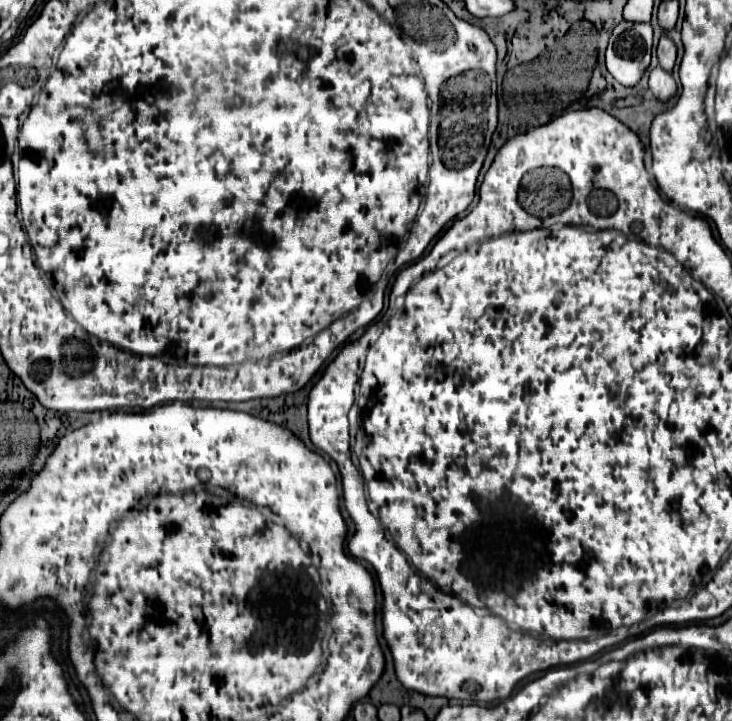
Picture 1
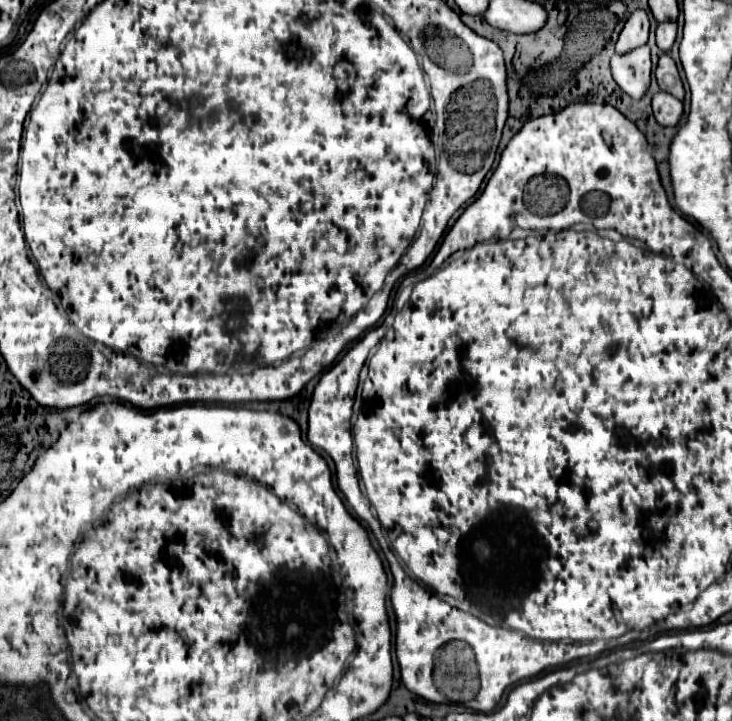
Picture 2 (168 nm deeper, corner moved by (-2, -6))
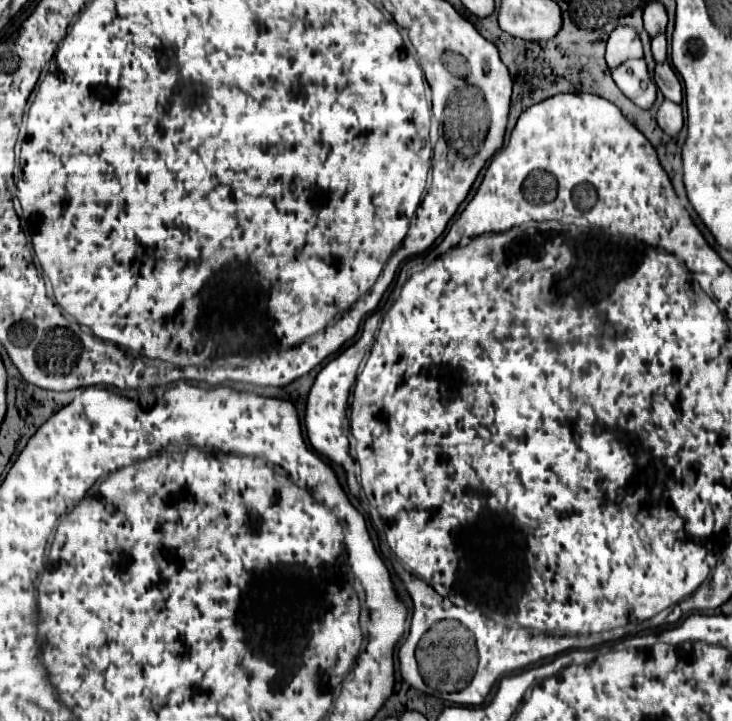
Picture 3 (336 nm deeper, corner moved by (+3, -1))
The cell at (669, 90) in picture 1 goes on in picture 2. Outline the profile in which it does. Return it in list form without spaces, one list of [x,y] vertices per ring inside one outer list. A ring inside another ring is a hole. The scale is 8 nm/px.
[[[658,92],[652,98],[652,108],[654,108],[654,116],[656,116],[658,124],[660,126],[668,126],[668,128],[678,126],[680,118],[684,114],[682,102],[676,100],[674,96],[670,96],[668,92]]]

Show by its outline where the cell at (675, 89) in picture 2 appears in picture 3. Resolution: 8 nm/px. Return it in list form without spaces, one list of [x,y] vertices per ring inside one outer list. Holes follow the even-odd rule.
[[[667,61],[655,65],[653,79],[655,79],[657,87],[661,89],[661,93],[665,95],[665,99],[671,99],[671,101],[675,101],[675,103],[681,103],[681,99],[683,99],[681,83],[679,83],[677,75],[673,73],[673,69],[671,69],[671,65],[669,65]]]

